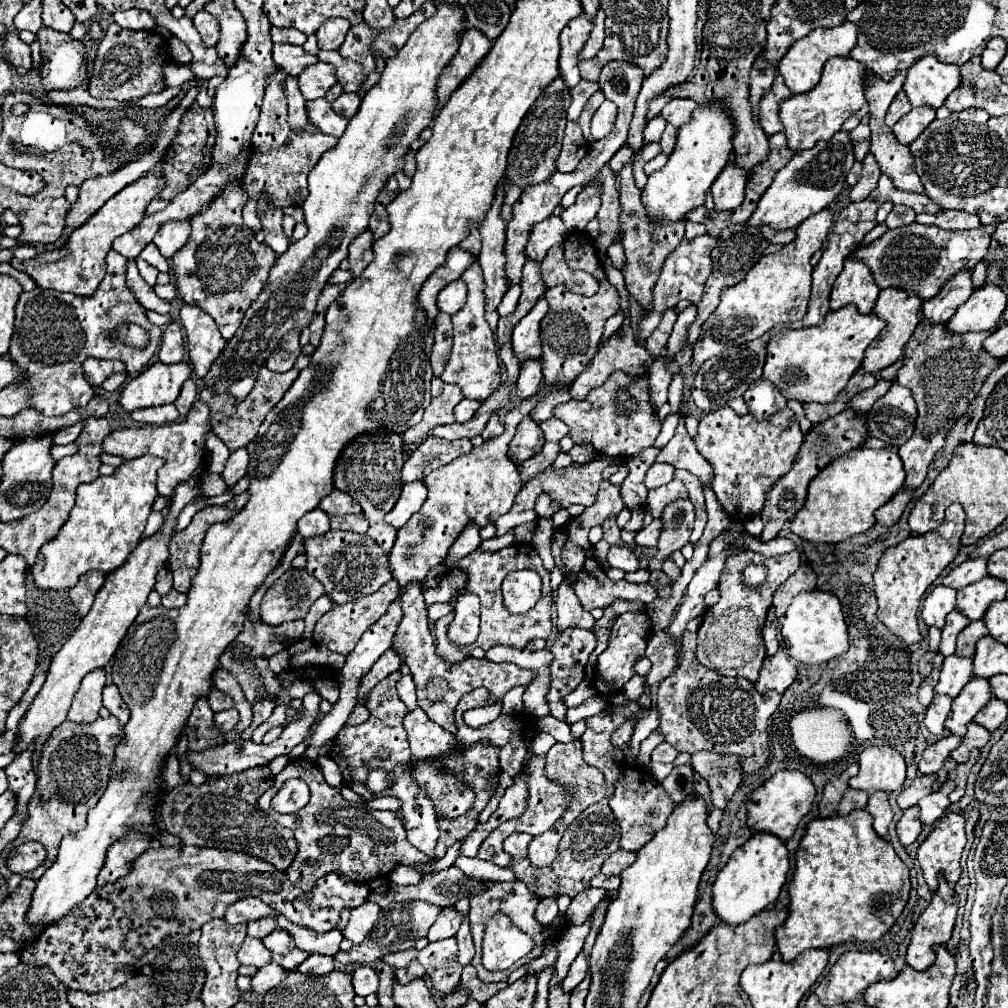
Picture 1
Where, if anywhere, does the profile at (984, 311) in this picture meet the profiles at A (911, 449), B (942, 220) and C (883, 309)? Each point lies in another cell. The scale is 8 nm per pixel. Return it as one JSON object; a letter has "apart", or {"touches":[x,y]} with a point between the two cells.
{"A":{"touches":[964,333]},"B":"apart","C":"apart"}

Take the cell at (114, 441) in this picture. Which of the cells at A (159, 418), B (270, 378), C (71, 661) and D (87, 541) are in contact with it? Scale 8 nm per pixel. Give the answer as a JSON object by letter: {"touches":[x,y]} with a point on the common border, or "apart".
{"A":{"touches":[160,425]},"B":{"touches":[209,412]},"C":{"touches":[182,482]},"D":{"touches":[157,470]}}

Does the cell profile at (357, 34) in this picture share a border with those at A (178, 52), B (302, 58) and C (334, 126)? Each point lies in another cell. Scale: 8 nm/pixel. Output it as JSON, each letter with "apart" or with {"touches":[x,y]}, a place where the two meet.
{"A":"apart","B":"apart","C":"apart"}

